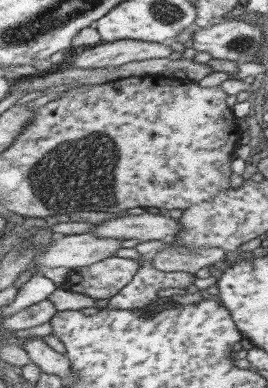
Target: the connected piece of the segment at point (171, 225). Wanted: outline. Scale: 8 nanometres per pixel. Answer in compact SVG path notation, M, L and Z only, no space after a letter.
M145 212L140 215L119 215L102 222L92 231L105 239L138 239L139 241L170 240L181 228L178 219Z

